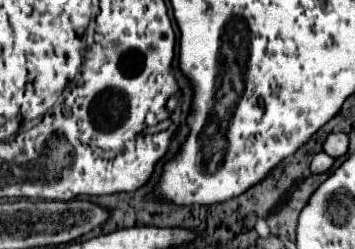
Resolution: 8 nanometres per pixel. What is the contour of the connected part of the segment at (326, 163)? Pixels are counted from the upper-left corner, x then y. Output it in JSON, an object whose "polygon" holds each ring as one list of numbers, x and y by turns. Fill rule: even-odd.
{"polygon":[[319,152,319,154,313,158,313,162,311,162,311,172,313,172,313,174,323,174,323,172,327,172,327,170,333,166,333,162,335,162,335,158,331,158,331,156,325,154,325,152]]}

